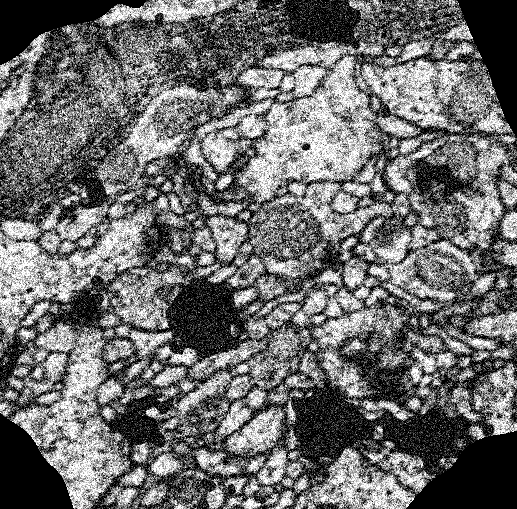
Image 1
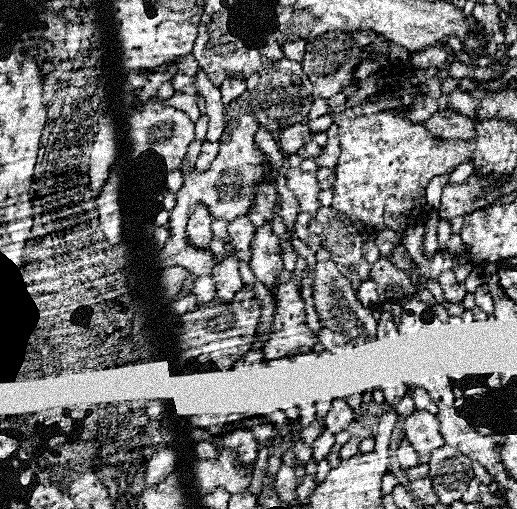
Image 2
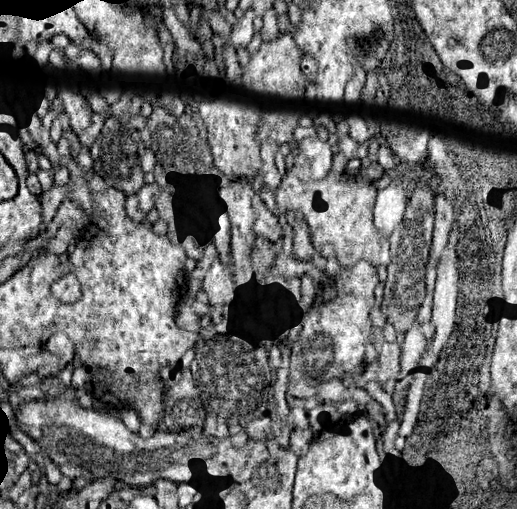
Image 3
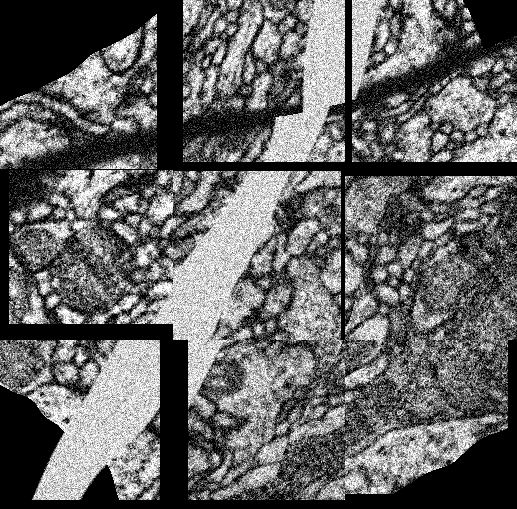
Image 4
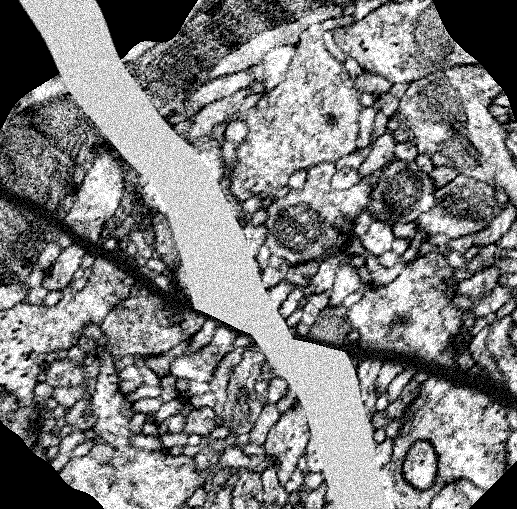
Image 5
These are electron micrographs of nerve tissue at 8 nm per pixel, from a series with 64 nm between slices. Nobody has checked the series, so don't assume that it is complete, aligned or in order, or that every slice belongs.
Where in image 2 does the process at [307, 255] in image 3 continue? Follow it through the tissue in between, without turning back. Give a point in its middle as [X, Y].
[199, 222]

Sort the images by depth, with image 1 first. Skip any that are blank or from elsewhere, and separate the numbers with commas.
1, 5, 2, 4, 3

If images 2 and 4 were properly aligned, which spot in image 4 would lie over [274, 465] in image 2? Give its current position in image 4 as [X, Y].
[403, 100]

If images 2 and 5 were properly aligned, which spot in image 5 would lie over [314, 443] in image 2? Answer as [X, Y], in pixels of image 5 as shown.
[170, 420]

